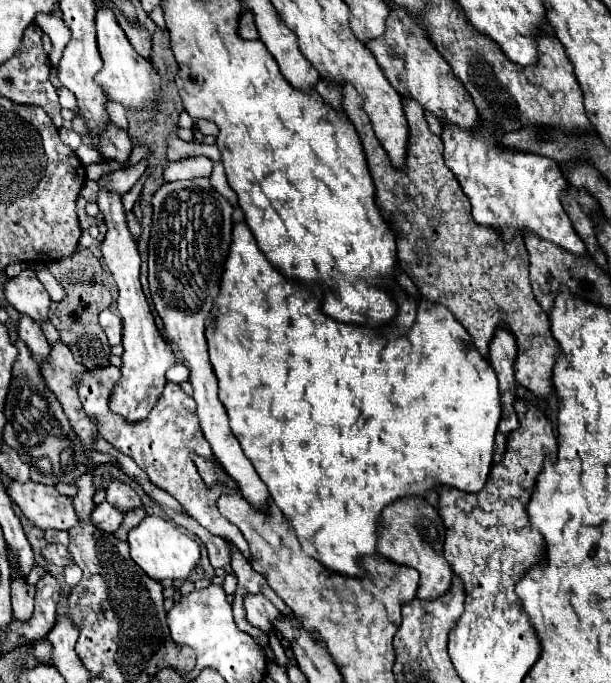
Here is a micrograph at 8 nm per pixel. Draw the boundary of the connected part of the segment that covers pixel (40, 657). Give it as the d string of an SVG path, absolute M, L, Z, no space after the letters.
M46 638L36 640L36 642L32 644L32 654L34 654L34 658L36 658L38 662L42 662L42 664L52 664L52 644L50 644Z

